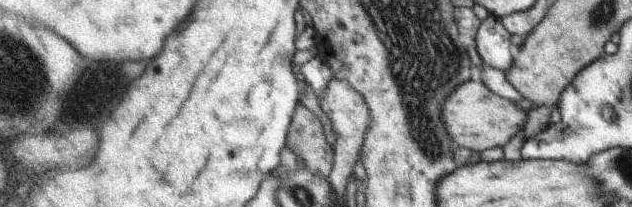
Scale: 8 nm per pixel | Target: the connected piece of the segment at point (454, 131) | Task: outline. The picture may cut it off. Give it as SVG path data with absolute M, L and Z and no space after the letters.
M482 81L464 82L445 102L444 121L447 123L448 135L458 146L468 147L471 151L482 152L484 149L506 145L510 137L524 127L524 119L526 113L522 113L522 109L518 109L512 100L496 95Z

